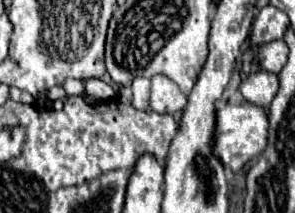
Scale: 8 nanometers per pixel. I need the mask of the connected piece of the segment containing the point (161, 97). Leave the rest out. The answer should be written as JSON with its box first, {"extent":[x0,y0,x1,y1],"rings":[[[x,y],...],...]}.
{"extent":[151,74,187,114],"rings":[[[161,74],[151,78],[151,108],[155,112],[175,114],[183,110],[185,104],[187,96],[179,90],[179,86],[175,86],[175,82],[171,82],[167,76]]]}

